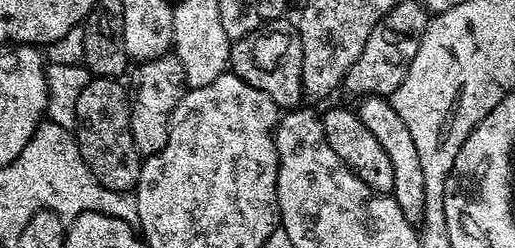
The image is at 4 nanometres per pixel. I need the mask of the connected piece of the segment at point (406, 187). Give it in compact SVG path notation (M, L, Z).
M367 96L356 105L357 117L371 130L371 134L383 146L387 158L391 162L391 170L395 174L392 198L399 202L399 210L403 210L403 216L413 225L417 226L425 219L425 207L427 206L427 181L423 179L423 165L419 162L419 150L411 139L411 130L403 123L403 118L395 111L392 99L383 96Z

